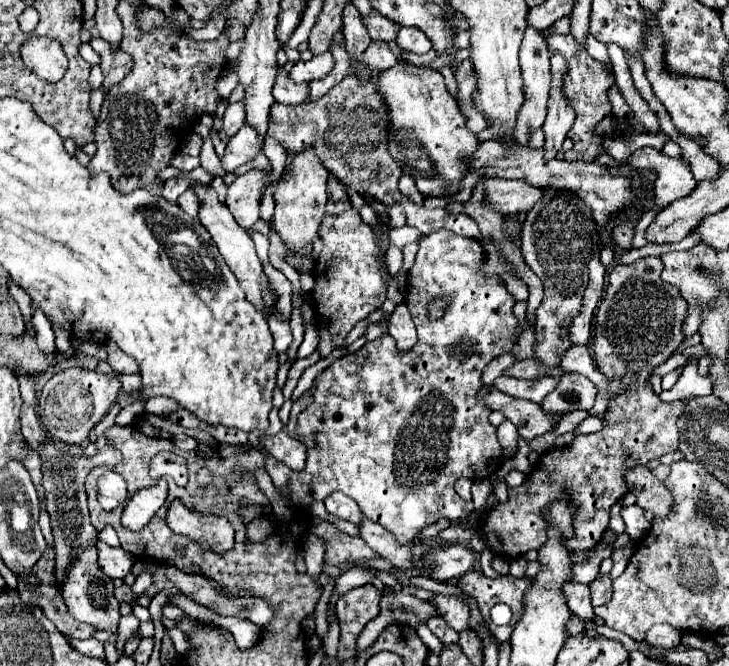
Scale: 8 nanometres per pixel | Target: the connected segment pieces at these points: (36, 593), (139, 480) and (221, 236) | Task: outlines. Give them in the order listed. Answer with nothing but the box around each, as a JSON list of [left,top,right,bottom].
[[19,582,97,638],[105,426,175,496],[195,186,279,316]]

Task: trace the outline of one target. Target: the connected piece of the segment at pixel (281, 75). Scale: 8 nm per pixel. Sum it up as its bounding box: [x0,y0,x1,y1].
[273,66,309,104]

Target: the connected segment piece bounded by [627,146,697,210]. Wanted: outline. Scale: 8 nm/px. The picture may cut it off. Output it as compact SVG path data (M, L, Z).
M651 146L635 150L629 156L627 164L635 170L649 170L657 176L653 204L659 210L663 210L669 202L689 194L697 186L687 160L663 156L661 150L651 148Z

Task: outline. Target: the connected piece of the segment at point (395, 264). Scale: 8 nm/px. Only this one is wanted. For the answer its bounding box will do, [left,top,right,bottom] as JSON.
[385,244,403,276]

